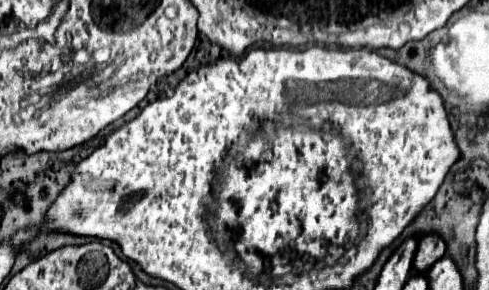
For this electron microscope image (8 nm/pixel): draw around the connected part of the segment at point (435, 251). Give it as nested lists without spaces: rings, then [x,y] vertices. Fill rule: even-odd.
[[[426,235],[420,239],[418,249],[414,253],[412,271],[414,273],[426,273],[438,259],[442,259],[446,251],[446,243],[438,235]]]

